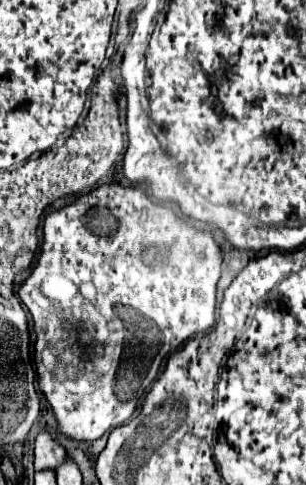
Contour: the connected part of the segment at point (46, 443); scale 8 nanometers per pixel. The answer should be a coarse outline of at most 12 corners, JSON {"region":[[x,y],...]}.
{"region":[[47,429],[35,437],[35,469],[57,469],[67,453]]}

